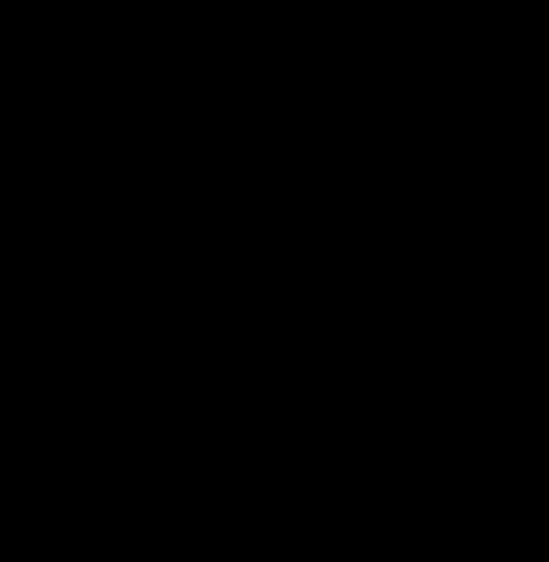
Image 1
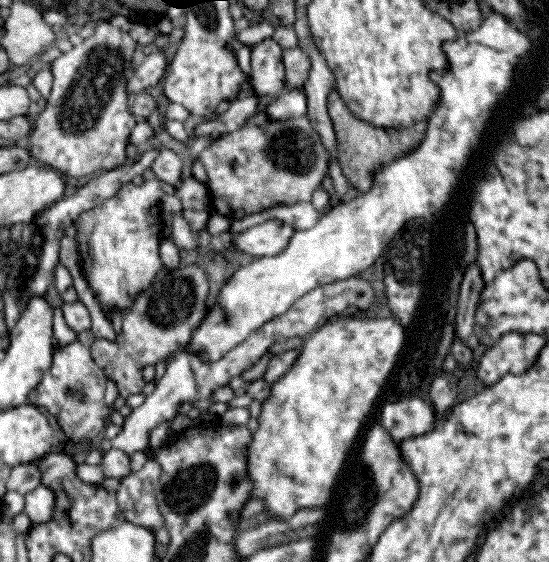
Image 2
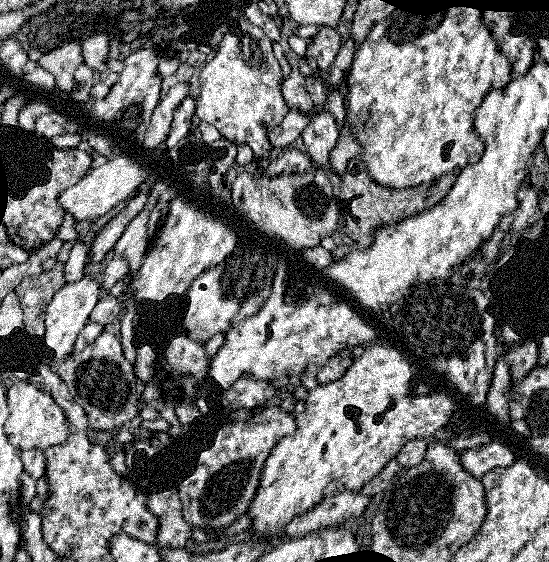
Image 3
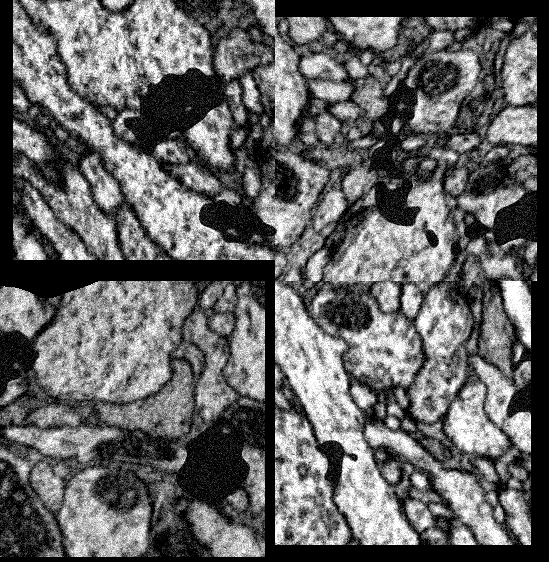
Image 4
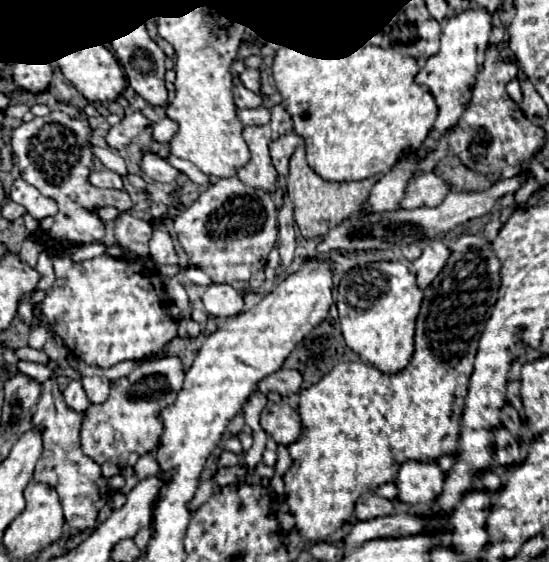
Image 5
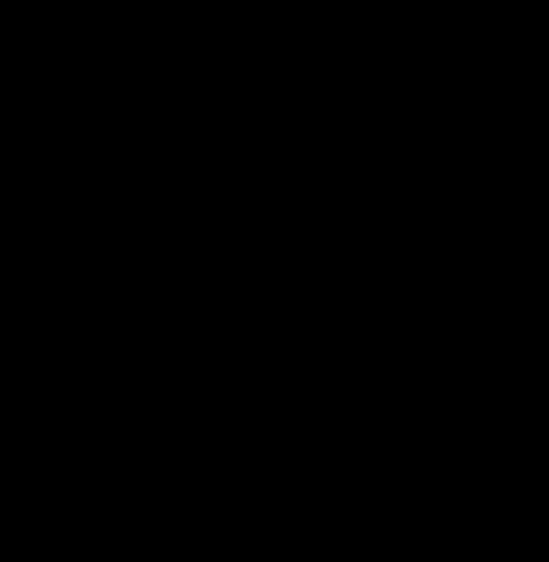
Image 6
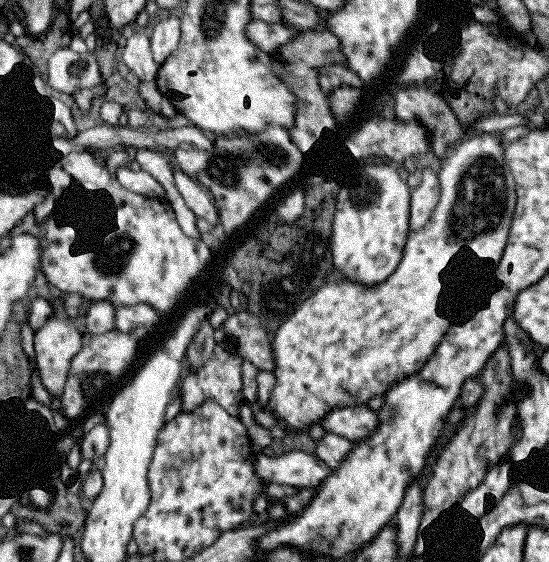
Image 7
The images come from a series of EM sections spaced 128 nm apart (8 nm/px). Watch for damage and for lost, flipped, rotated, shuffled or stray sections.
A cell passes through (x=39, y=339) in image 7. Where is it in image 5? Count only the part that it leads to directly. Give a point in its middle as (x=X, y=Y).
(x=84, y=492)

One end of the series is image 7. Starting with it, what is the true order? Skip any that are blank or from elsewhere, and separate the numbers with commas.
7, 4, 5, 2, 3

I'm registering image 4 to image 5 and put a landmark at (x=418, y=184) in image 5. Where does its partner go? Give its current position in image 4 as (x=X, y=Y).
(x=56, y=411)

